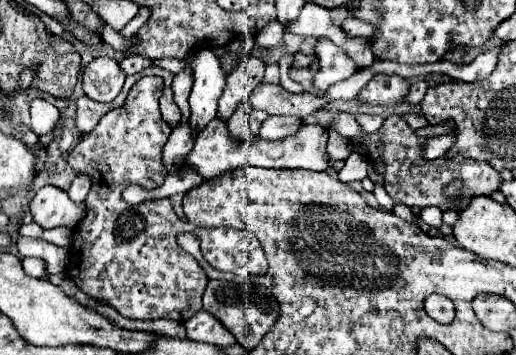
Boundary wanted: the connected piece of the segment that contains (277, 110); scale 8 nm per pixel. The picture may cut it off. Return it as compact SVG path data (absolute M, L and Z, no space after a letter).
M260 83L252 93L252 105L254 109L262 109L268 115L300 115L306 117L314 113L316 109L324 107L328 103L328 97L316 97L312 93L294 95L288 93L280 85L268 85Z

